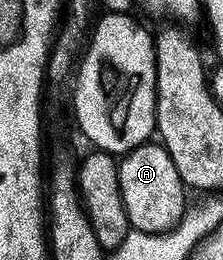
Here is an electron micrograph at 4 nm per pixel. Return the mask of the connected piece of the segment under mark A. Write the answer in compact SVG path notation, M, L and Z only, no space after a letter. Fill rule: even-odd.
M159 142L140 144L136 149L119 157L118 182L126 218L129 225L137 233L163 232L180 222L185 211L184 192L186 185L184 179L178 174L178 166L170 158L170 154Z

